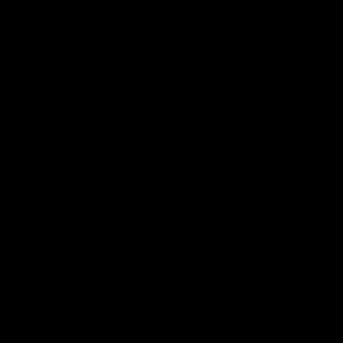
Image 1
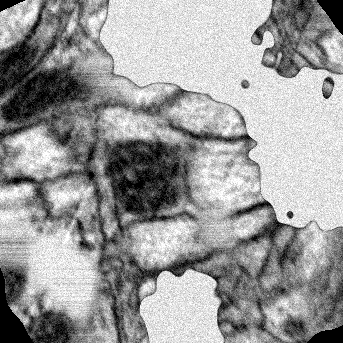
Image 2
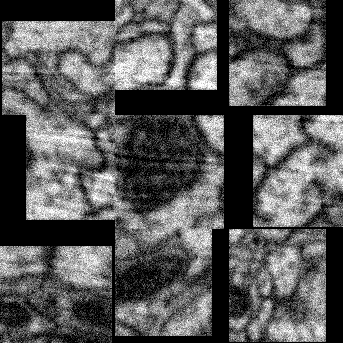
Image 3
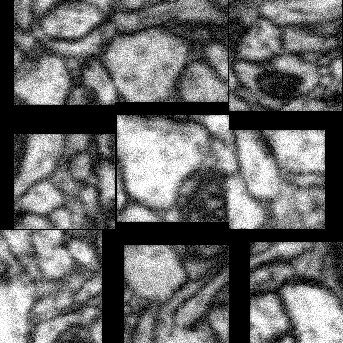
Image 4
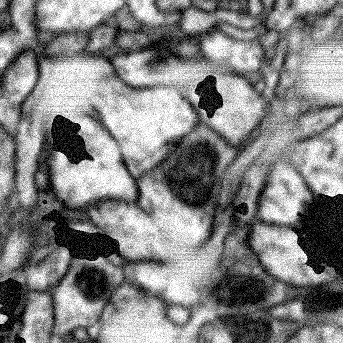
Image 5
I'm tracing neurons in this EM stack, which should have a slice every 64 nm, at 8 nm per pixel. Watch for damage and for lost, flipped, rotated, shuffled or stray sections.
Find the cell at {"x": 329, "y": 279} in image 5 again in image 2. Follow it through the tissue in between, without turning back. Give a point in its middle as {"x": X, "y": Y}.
{"x": 39, "y": 151}

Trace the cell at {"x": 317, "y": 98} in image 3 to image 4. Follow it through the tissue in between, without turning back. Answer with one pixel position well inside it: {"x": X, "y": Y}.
{"x": 144, "y": 66}

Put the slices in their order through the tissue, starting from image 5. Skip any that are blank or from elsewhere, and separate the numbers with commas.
5, 4, 2, 3

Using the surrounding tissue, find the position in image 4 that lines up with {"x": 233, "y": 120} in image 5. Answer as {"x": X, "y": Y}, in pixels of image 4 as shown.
{"x": 171, "y": 280}

